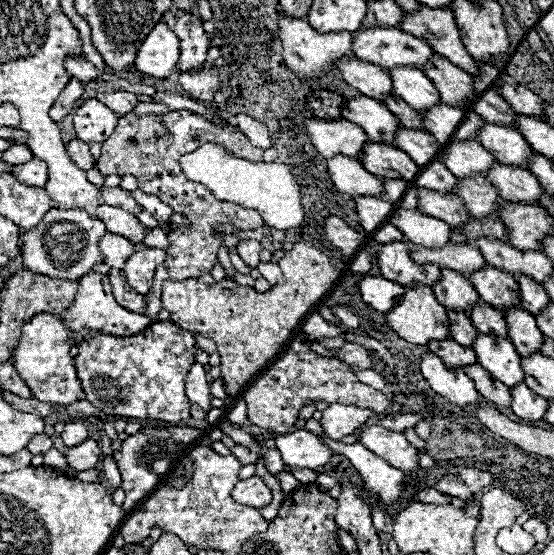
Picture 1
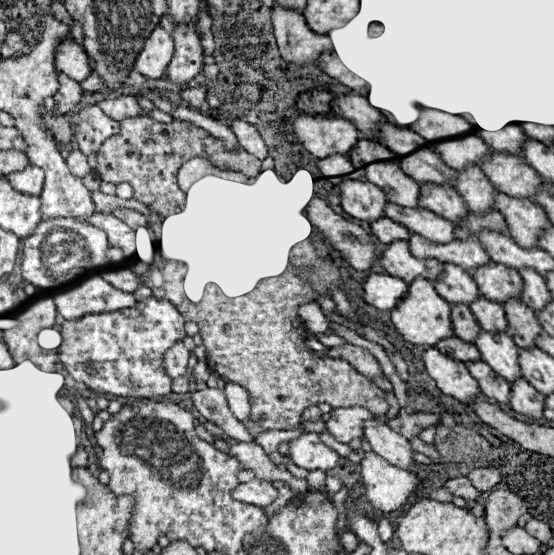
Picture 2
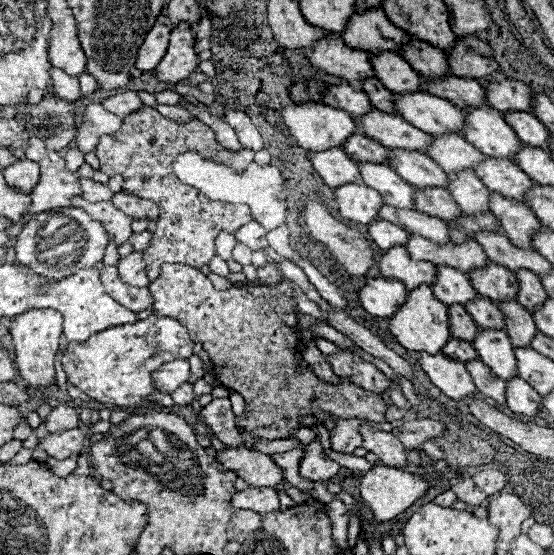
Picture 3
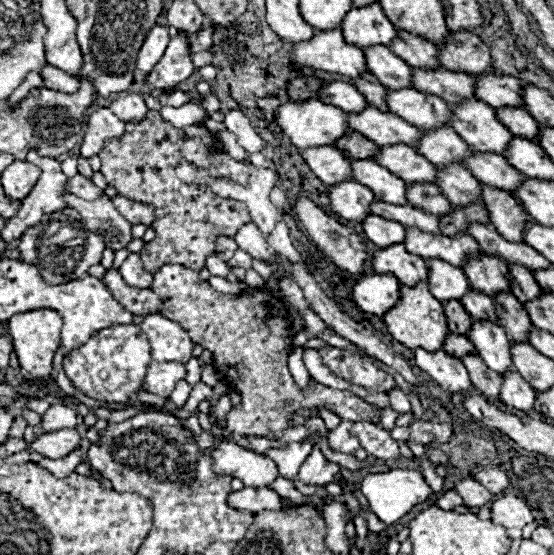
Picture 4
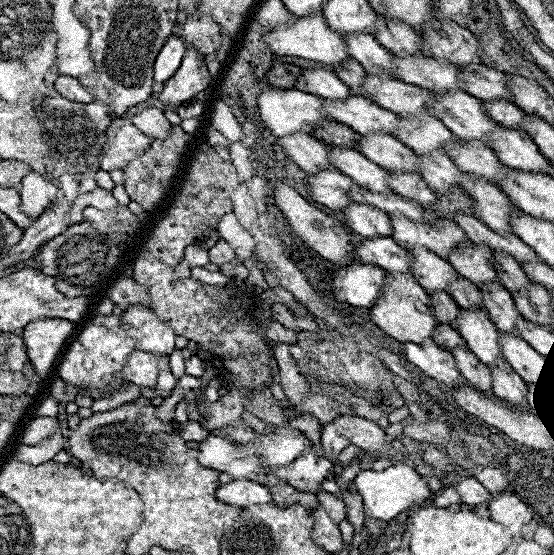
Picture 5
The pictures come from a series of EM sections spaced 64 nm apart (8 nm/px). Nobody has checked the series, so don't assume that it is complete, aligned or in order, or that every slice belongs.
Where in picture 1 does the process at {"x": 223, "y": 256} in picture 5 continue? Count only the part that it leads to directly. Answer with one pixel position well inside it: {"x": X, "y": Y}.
{"x": 249, "y": 251}

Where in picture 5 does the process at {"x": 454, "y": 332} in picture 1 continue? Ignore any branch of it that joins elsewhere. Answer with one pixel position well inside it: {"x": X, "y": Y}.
{"x": 446, "y": 311}

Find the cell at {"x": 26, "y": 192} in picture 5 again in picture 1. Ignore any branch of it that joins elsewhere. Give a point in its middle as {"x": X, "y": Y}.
{"x": 35, "y": 174}

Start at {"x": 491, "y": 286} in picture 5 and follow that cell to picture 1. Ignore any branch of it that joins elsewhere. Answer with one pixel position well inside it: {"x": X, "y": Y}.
{"x": 522, "y": 330}

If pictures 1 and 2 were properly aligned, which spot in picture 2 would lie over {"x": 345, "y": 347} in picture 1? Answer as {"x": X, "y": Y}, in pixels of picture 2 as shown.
{"x": 353, "y": 347}

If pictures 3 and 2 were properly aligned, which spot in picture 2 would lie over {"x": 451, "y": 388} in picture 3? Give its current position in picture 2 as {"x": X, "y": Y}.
{"x": 449, "y": 382}

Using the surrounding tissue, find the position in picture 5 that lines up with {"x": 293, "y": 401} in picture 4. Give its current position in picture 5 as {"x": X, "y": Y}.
{"x": 283, "y": 395}

